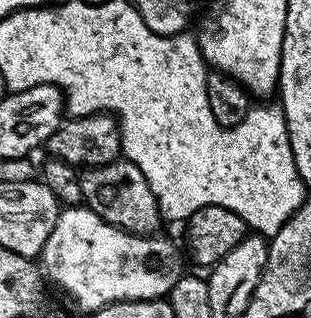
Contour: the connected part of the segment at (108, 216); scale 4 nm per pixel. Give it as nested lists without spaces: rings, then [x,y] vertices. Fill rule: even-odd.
[[[120,158],[105,166],[86,169],[79,181],[83,204],[92,208],[105,222],[138,236],[150,236],[160,231],[161,213],[157,200],[153,190],[149,190],[149,182],[145,182],[145,174],[141,174],[133,162]]]

